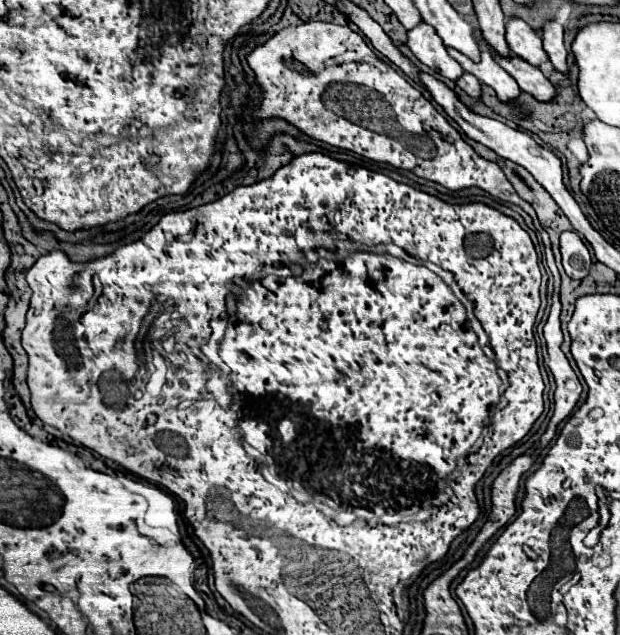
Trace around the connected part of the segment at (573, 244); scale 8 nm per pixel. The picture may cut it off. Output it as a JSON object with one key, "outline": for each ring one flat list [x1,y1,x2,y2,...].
{"outline":[[575,231,561,233,561,255,563,267,571,279,587,277,587,271,591,271,591,255]]}

